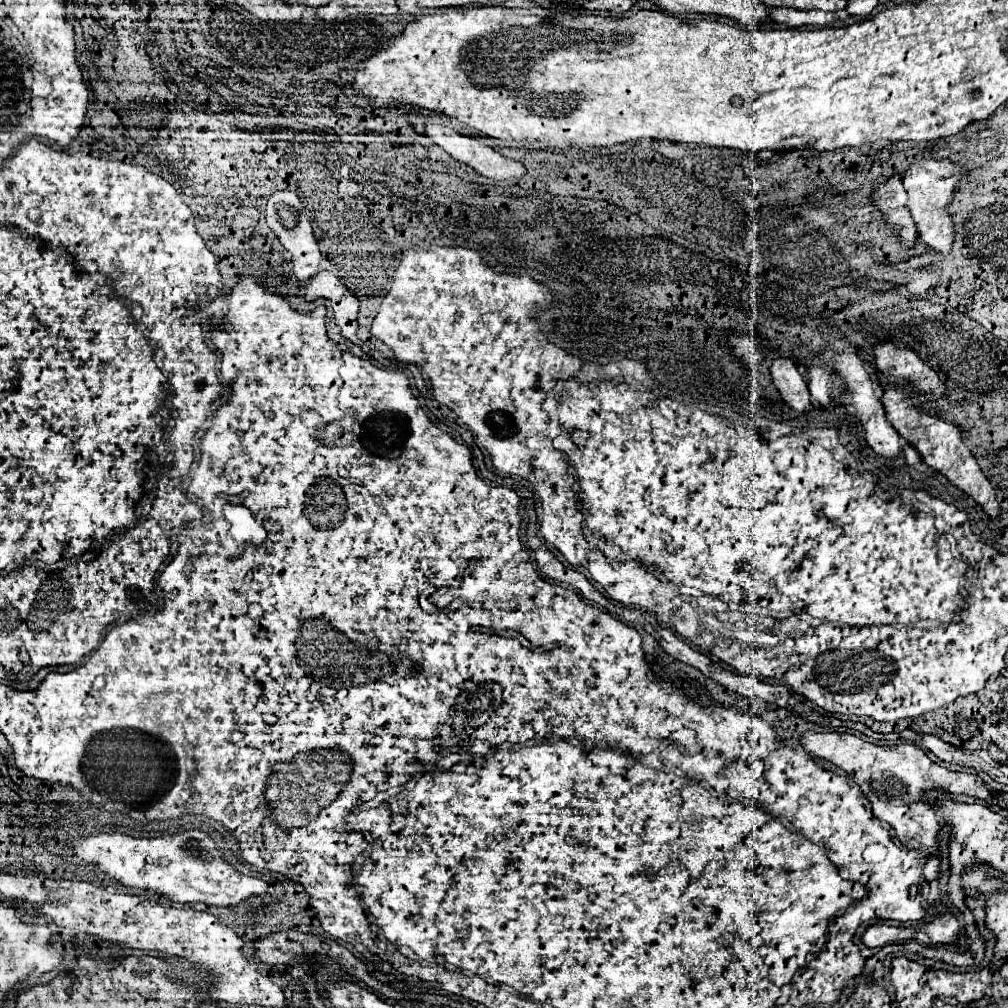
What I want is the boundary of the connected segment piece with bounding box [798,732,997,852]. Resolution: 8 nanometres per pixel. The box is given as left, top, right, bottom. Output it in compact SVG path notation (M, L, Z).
M804 732L798 738L800 746L822 760L836 764L838 768L846 770L854 782L860 786L862 794L872 804L872 814L888 822L896 838L906 848L916 848L922 852L936 852L936 832L940 830L940 820L936 818L932 806L922 804L922 790L944 790L952 794L966 794L966 796L982 799L988 804L997 803L996 798L983 786L982 779L968 772L954 772L948 770L944 764L932 762L918 746L910 744L894 744L894 746L880 746L874 742L866 742L848 732Z

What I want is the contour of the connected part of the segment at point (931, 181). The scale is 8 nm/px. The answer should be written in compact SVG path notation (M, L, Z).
M932 160L932 162L916 162L912 164L902 182L904 182L904 188L908 192L908 202L906 202L906 208L910 210L916 226L918 226L918 232L922 236L922 240L936 252L948 252L950 246L952 246L952 220L950 220L950 214L944 210L950 200L952 200L952 194L954 190L958 188L958 180L962 178L964 174L964 168L956 166L954 162L950 160Z

